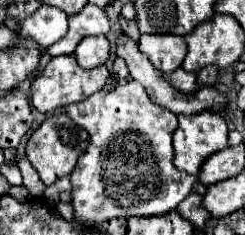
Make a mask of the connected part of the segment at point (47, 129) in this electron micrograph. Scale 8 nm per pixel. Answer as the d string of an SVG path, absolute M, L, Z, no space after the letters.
M53 114L31 134L27 142L27 158L39 172L45 186L51 186L55 180L69 176L73 172L77 158L85 152L87 146L89 146L89 132L85 128L77 126L67 114Z

